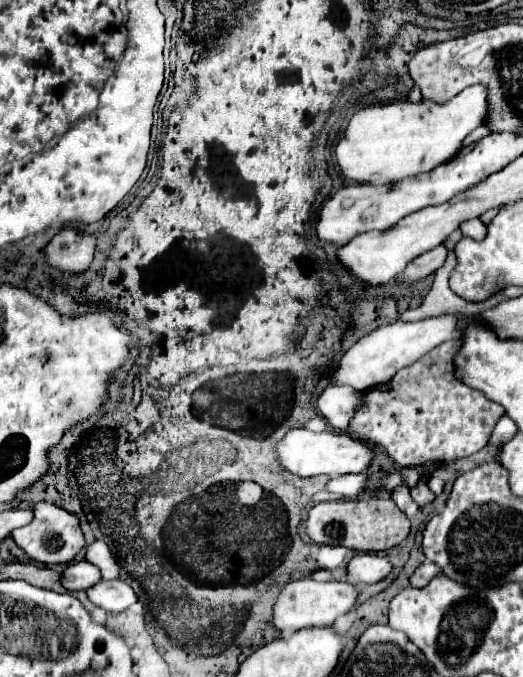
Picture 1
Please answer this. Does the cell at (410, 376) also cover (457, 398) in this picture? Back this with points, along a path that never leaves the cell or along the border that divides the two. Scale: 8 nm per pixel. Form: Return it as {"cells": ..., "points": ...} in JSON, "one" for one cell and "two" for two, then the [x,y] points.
{"cells":"one","points":[[431,408]]}

